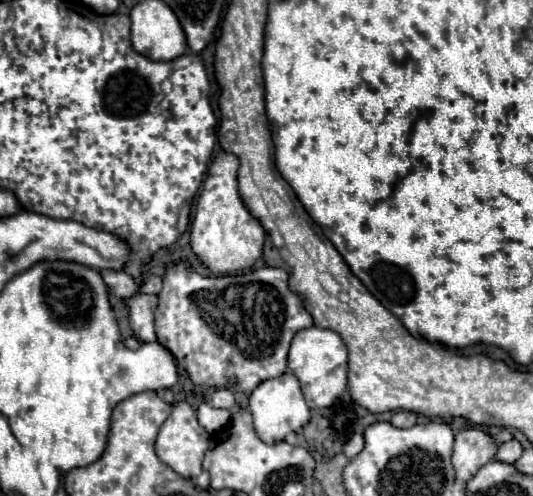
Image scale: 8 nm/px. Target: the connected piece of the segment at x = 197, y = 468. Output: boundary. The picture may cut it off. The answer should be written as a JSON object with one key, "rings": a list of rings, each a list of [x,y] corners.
{"rings":[[[176,402],[172,414],[160,428],[160,434],[156,440],[156,456],[166,466],[170,466],[176,474],[194,480],[202,472],[202,458],[208,448],[208,438],[210,438],[210,434],[196,420],[196,410],[188,402]]]}

